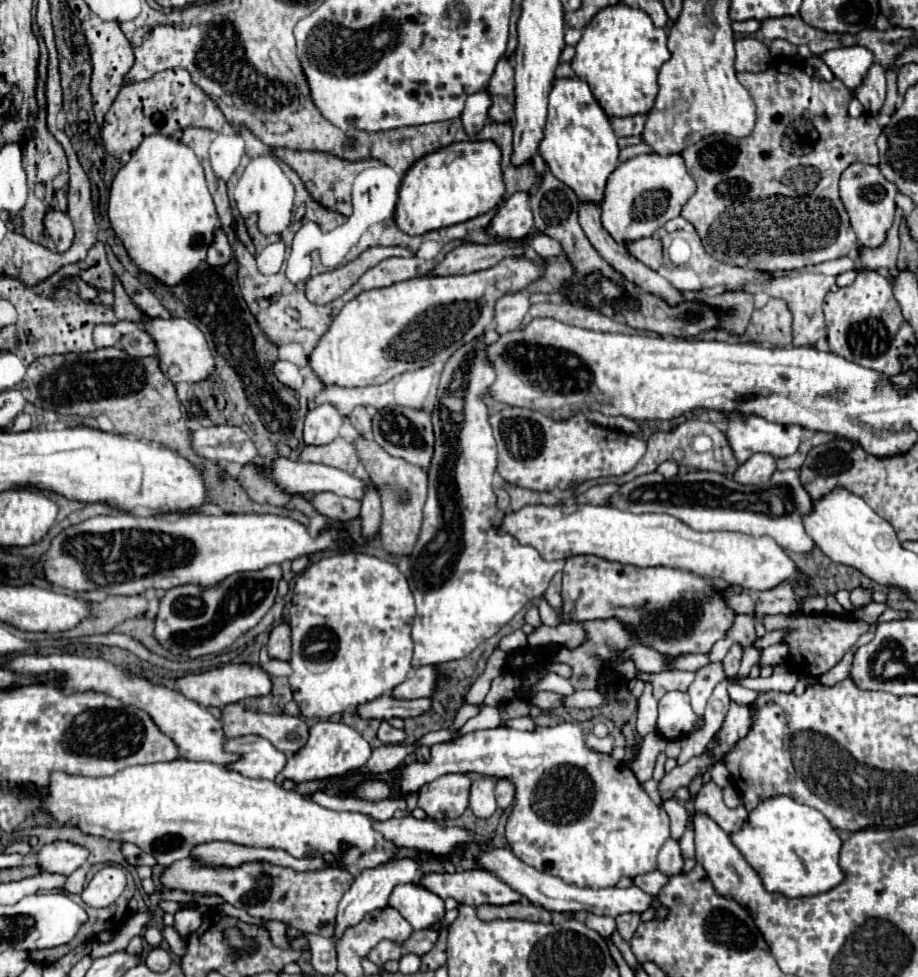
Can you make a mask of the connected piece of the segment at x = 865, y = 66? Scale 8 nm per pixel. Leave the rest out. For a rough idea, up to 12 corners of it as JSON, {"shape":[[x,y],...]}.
{"shape":[[865,46],[837,48],[821,58],[851,90],[875,64]]}

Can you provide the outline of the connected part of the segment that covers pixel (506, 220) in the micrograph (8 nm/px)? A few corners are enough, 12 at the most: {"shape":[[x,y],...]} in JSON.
{"shape":[[529,194],[507,198],[485,232],[497,240],[525,238],[533,226]]}

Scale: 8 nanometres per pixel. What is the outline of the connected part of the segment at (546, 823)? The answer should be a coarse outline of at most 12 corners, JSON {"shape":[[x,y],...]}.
{"shape":[[579,724],[435,744],[401,792],[509,780],[527,866],[579,888],[657,870],[669,816]]}

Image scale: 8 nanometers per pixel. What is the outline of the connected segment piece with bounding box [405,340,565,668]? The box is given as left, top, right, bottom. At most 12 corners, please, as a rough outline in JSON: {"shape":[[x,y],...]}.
{"shape":[[485,342],[445,364],[433,412],[413,666],[469,656],[541,598],[547,562],[499,532]]}

